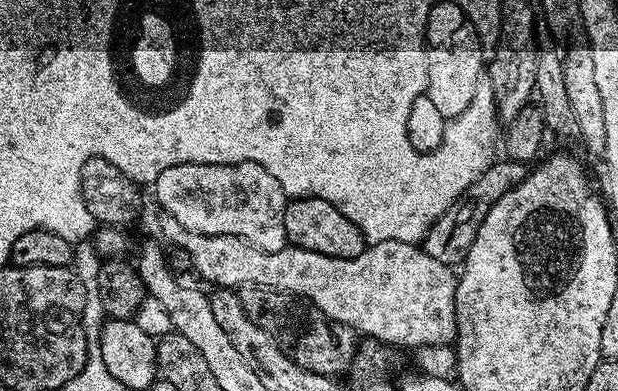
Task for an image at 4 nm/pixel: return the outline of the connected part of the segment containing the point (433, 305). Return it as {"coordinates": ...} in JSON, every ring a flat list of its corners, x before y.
{"coordinates":[[163,213,161,219,163,236,172,245,179,246,190,257,195,272,204,281,215,282,215,287,265,286,267,290,296,294,305,298,309,305,320,308,320,312,324,312,331,323,339,322,351,326,359,335,366,334,362,336,387,347,449,346,458,337,454,307,455,271,440,264,440,260,432,260,432,256,428,256,428,252,424,252,421,245,400,240,384,240,367,245,366,249,360,252,360,256,351,258,324,256,320,252,308,252,292,245,287,245,282,251,264,252,236,235,202,235,184,228,170,214]]}

